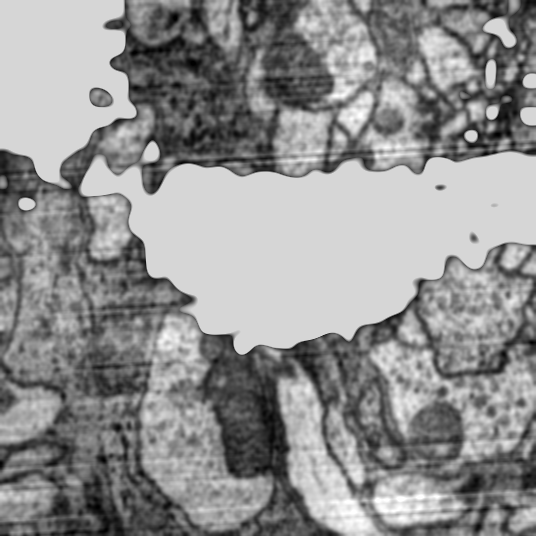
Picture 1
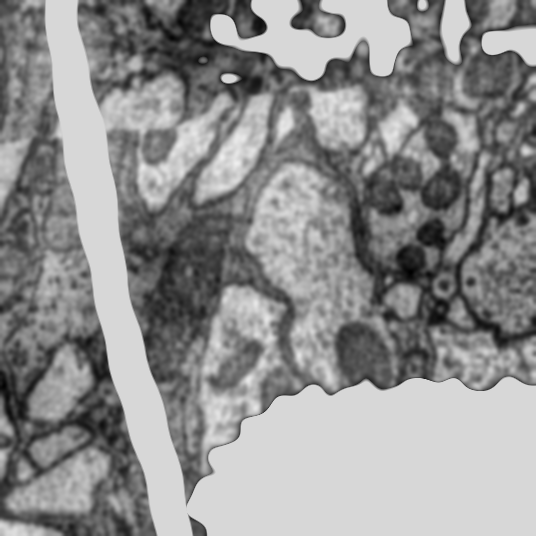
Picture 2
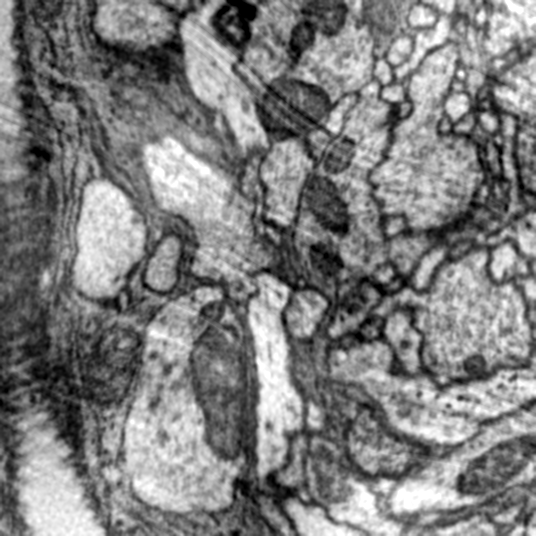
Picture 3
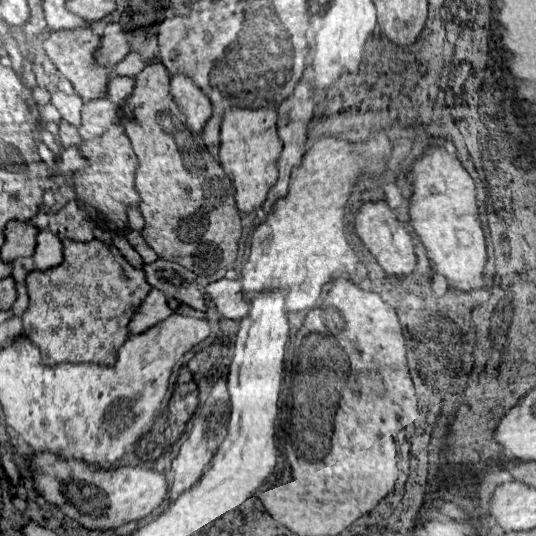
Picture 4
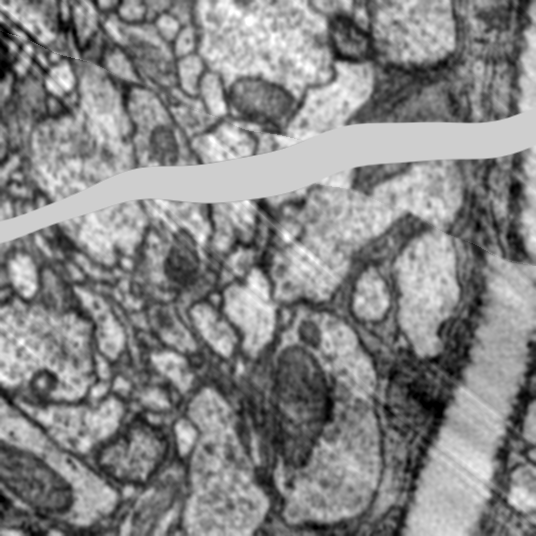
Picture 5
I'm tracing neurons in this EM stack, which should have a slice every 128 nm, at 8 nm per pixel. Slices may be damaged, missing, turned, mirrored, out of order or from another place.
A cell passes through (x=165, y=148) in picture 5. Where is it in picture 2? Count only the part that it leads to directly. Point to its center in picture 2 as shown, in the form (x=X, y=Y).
(x=412, y=209)

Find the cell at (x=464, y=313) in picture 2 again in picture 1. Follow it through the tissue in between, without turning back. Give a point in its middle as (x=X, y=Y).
(x=410, y=330)

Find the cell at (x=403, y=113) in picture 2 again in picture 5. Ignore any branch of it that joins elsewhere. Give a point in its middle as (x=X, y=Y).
(x=210, y=86)

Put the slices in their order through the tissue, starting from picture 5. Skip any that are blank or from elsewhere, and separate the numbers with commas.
5, 3, 4, 1, 2

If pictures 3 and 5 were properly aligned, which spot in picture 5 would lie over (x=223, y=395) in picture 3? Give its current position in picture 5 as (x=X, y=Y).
(x=289, y=427)

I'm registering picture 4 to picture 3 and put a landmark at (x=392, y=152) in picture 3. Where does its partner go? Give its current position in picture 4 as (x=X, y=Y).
(x=145, y=155)

